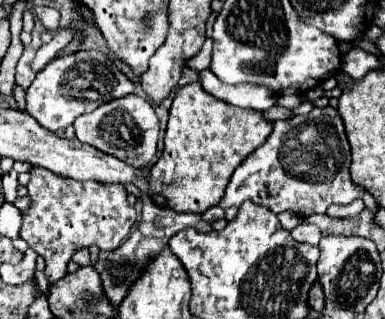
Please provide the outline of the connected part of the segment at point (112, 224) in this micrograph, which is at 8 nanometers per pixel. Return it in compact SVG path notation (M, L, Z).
M31 167L27 189L31 207L23 211L19 235L45 259L45 277L51 285L67 275L67 263L77 249L94 245L112 251L129 235L135 223L135 209L127 203L125 187L71 181L43 167Z

